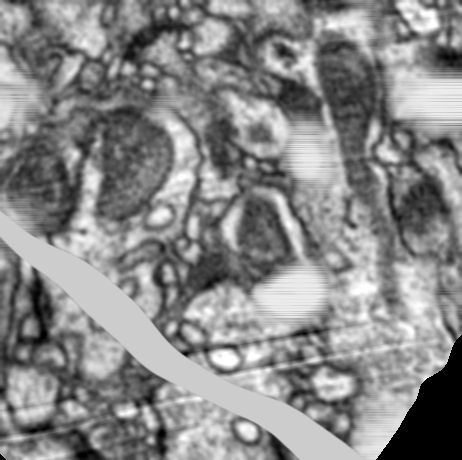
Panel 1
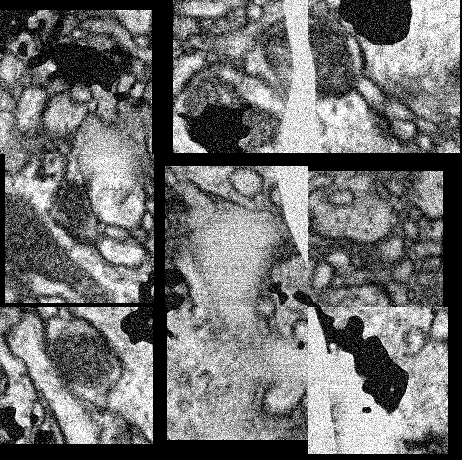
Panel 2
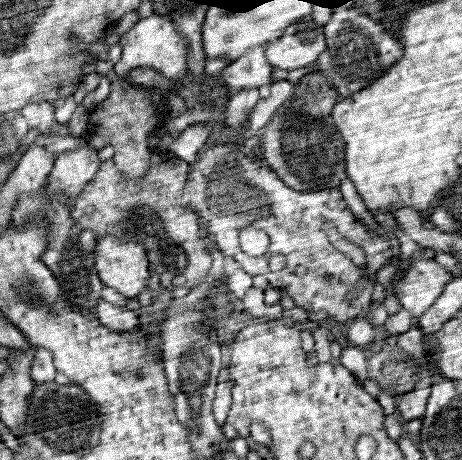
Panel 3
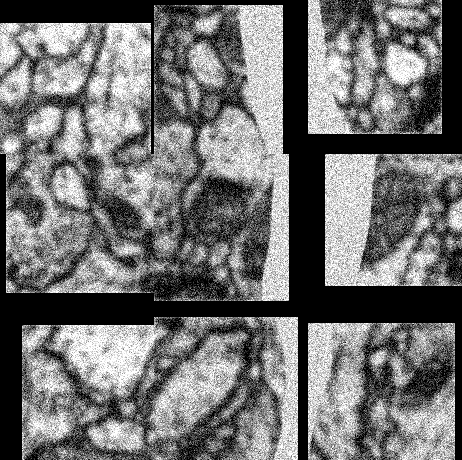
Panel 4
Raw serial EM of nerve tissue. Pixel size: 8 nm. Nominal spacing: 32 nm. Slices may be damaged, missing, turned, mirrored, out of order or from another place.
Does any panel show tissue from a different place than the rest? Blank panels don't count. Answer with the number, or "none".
4

